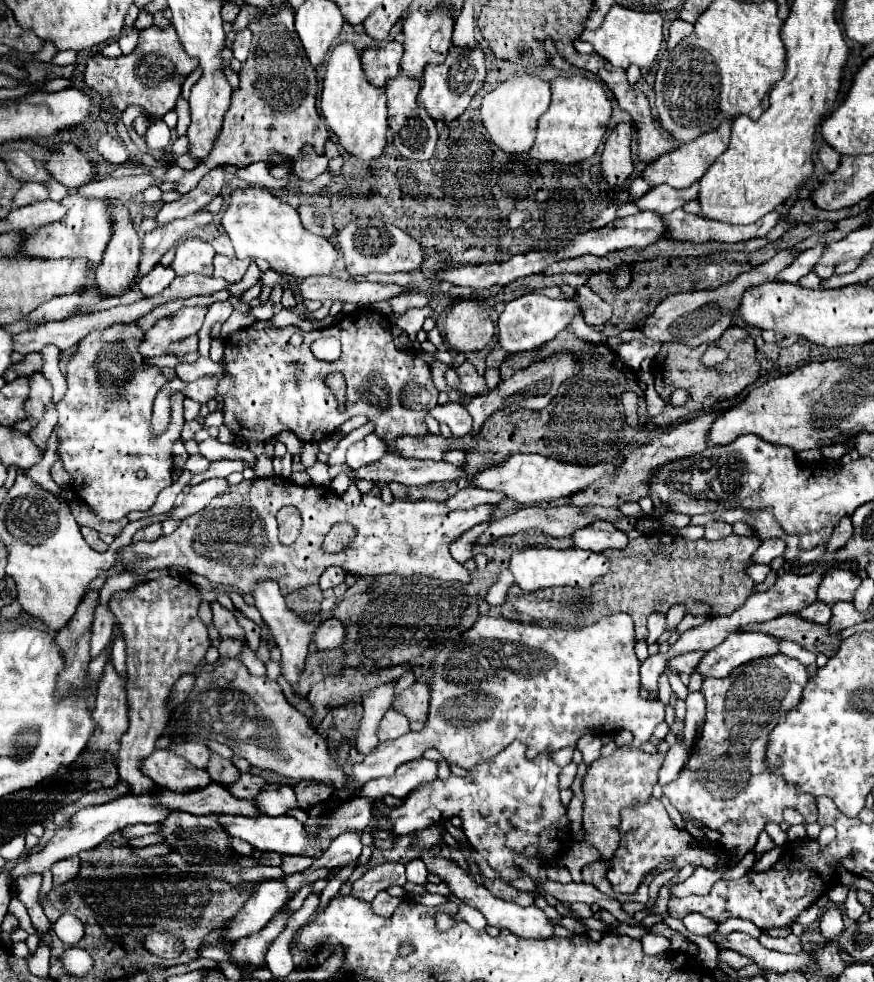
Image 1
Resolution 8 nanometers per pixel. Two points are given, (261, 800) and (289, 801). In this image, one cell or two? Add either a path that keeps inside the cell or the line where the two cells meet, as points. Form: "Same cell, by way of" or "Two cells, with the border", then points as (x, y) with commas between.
Same cell, by way of (275, 800)

